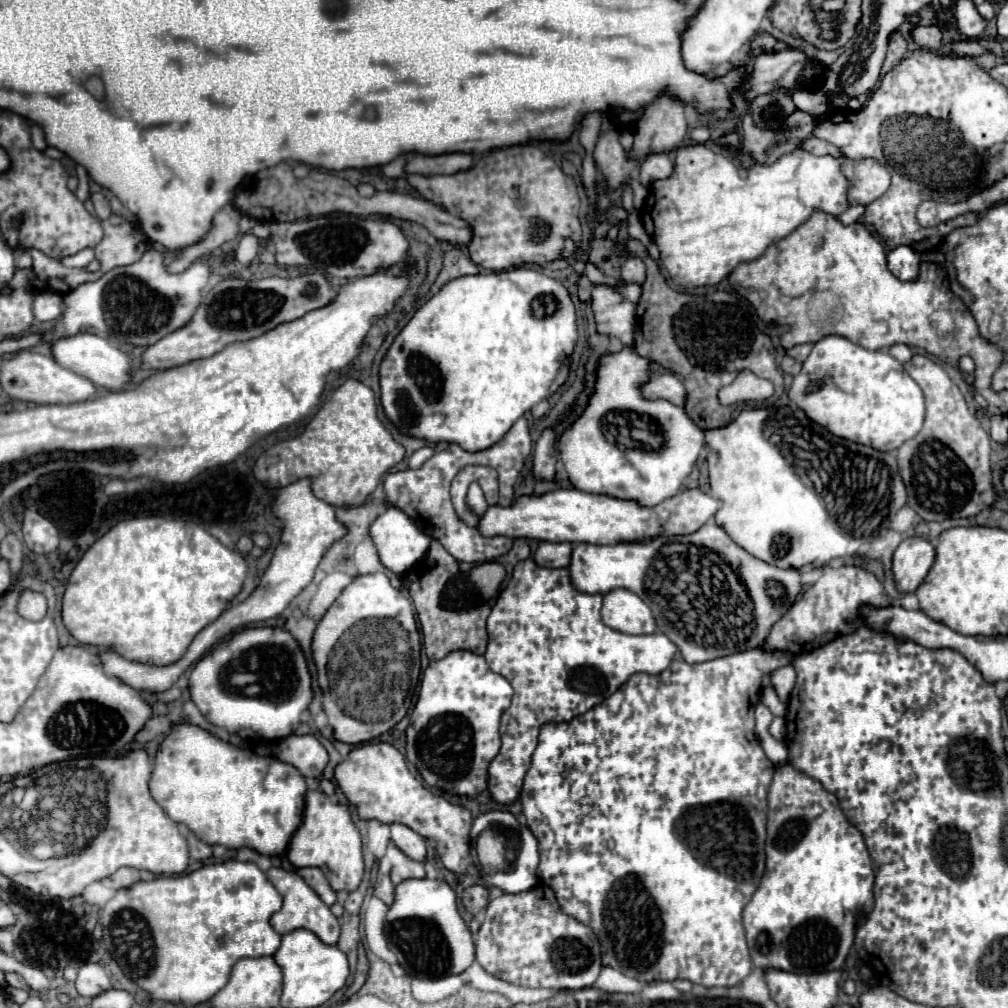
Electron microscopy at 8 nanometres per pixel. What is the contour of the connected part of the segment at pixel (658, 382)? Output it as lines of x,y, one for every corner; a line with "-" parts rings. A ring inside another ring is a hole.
660,374
660,376
654,376
644,386
644,396
646,398
664,398
676,406
684,406
686,390
684,390
682,380
676,374

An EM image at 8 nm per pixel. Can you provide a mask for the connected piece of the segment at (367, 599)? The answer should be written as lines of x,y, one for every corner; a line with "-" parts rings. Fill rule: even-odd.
366,574
366,576
354,578
342,590
342,594
326,610
326,614
322,616
322,620
316,626
316,632
314,632
314,638
312,638
312,652
314,652
314,660
316,660
316,666
318,666
318,672
324,672
324,668
328,664
328,654
334,648
334,644
338,642
338,638
350,626
354,626
358,620
364,620
364,618
396,618
400,622
400,626
408,632
410,642
418,644
418,640
420,640
408,589
402,588
402,590
398,590
394,588
384,574

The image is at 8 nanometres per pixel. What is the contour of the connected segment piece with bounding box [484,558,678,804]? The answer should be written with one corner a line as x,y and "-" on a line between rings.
532,558
516,564
512,580
500,592
488,616
488,648
484,658
492,672
502,674
512,684
514,696
512,706
502,716
502,748
488,766
488,792
494,802
512,804
520,796
542,724
568,722
612,696
632,674
660,674
674,660
678,648
662,632
630,636
608,628
600,618
600,602
600,594
576,592
566,568
540,568

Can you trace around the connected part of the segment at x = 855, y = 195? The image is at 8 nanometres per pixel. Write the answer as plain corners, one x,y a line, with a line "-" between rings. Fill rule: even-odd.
846,160
842,170
850,180
850,205
866,205
873,202
887,192
891,183
891,176
886,172
886,168
874,160

